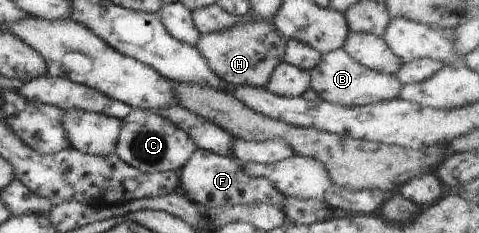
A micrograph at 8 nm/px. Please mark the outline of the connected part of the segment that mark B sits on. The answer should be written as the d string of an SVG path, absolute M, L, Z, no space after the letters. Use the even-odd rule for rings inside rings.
M343 48L322 54L318 66L309 73L312 78L309 88L317 94L317 98L348 108L394 100L399 98L402 90L402 84L396 76L370 70L363 64L357 63Z

